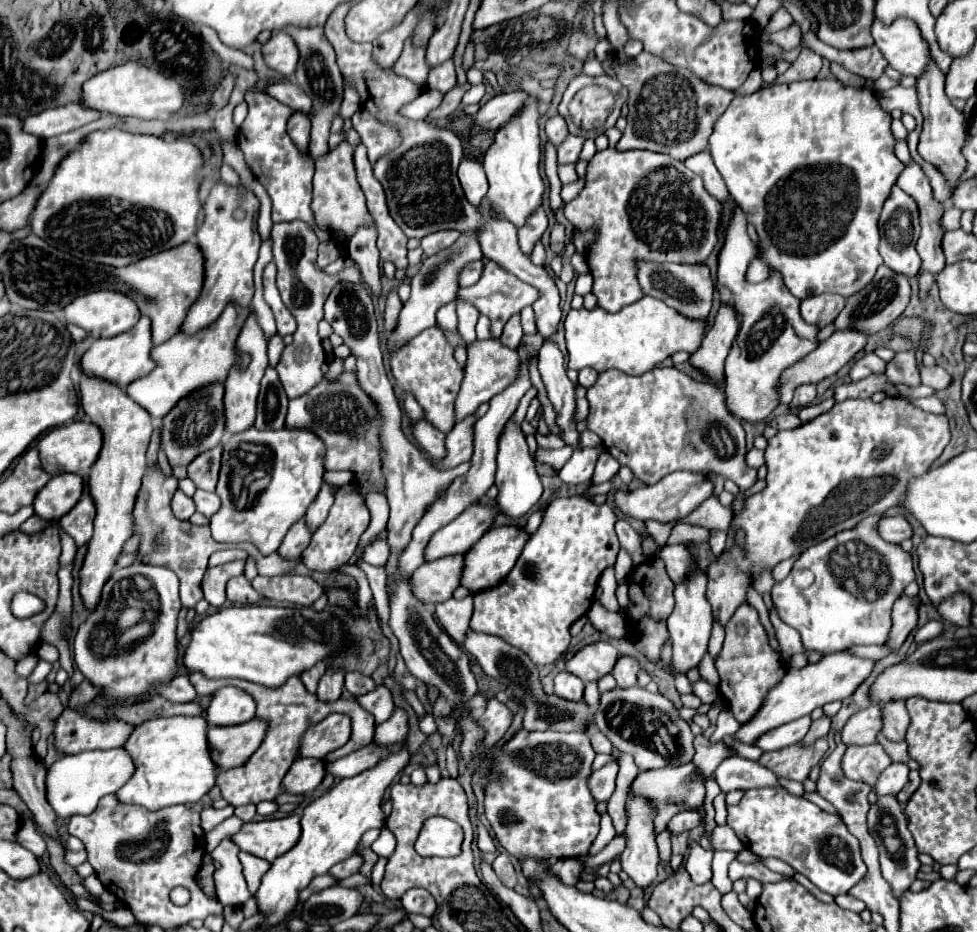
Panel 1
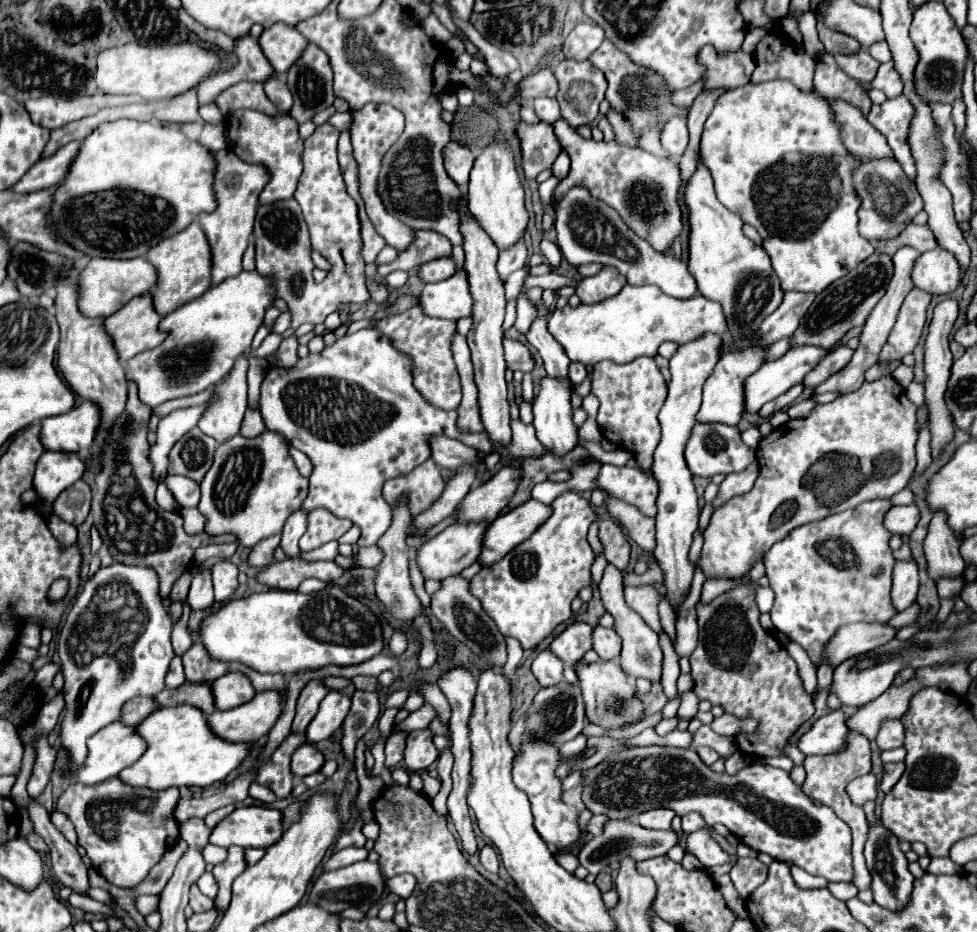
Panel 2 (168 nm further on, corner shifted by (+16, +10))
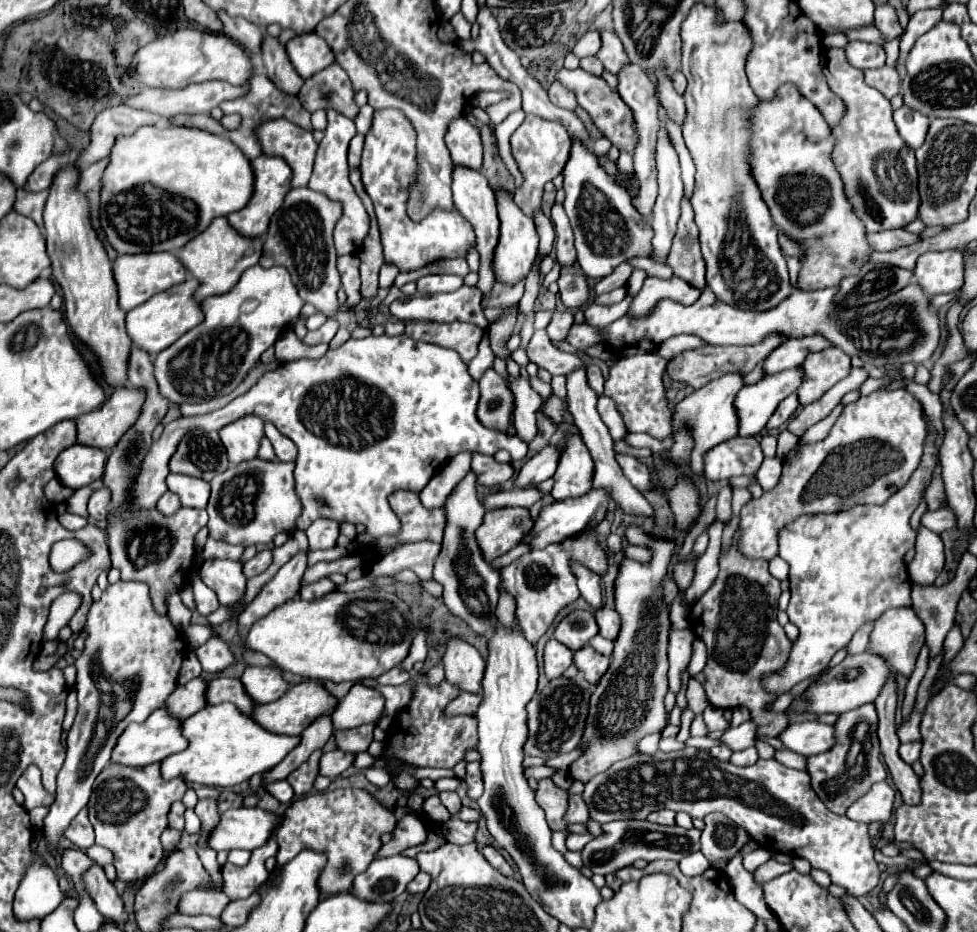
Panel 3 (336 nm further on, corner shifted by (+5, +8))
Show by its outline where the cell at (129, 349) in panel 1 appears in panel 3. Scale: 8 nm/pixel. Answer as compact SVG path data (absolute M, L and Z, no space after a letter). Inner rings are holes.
M187 279L167 291L153 295L149 301L145 301L143 305L129 311L127 313L127 333L129 333L131 341L135 343L135 347L139 347L139 349L147 351L151 357L155 357L167 345L173 345L181 335L185 335L187 331L197 327L203 321L201 307L191 297L193 291L197 289L197 285L199 283L195 279Z

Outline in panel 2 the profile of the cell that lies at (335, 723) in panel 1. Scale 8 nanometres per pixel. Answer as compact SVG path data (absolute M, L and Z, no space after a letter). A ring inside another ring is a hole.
M330 691L324 697L318 715L312 719L312 723L306 729L308 743L318 743L332 737L332 733L340 729L342 721L346 719L350 711L350 703L352 703L350 697L342 695L340 691Z

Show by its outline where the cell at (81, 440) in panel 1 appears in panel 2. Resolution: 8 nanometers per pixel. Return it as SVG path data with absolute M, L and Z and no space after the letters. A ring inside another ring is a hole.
M84 401L72 411L42 421L42 441L50 451L86 453L100 427L100 407Z

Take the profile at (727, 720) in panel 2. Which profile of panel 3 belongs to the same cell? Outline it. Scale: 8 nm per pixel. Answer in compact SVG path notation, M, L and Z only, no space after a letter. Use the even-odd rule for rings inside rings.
M707 707L703 711L703 717L705 717L705 723L711 731L727 731L731 727L731 721L727 721L721 715L721 709L717 709L717 707Z

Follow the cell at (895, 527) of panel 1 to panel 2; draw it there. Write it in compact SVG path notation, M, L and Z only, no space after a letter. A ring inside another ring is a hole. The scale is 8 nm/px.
M908 505L908 507L892 507L886 513L884 525L888 525L888 529L892 529L892 533L904 535L904 533L912 533L918 521L920 521L918 507L916 505Z

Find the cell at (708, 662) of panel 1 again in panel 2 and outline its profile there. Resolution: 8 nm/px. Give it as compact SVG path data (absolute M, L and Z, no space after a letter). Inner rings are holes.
M694 569L694 579L690 587L690 595L680 605L680 613L676 619L676 642L674 649L680 657L689 657L692 649L698 644L698 625L696 625L696 601L700 599L702 583L706 581L706 575L702 569Z

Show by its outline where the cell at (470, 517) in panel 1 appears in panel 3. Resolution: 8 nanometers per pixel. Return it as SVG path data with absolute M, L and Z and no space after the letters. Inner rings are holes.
M553 445L545 447L541 453L537 453L533 459L529 459L521 467L521 471L515 479L515 487L529 489L529 487L539 485L541 481L553 477L555 469L557 469L557 461L559 461L559 449Z

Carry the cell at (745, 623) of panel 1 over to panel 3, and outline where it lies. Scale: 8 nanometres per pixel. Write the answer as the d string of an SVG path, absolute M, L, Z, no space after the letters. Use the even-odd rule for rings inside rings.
M735 543L731 545L729 553L719 557L719 565L721 565L719 577L715 579L711 589L705 591L691 605L691 611L689 611L691 629L697 637L703 639L703 643L707 645L707 651L709 651L709 659L703 669L703 673L705 673L703 687L705 687L707 699L713 707L719 707L719 709L731 707L731 705L745 705L751 711L751 721L757 727L757 737L777 737L779 731L783 731L783 727L787 727L789 719L785 713L777 713L769 707L769 703L773 703L777 699L777 695L771 695L769 691L765 691L763 677L767 677L771 673L779 673L785 667L785 663L789 659L789 651L793 647L793 643L787 639L783 627L777 623L777 599L781 595L779 581L769 573L767 561L743 559L743 555L735 549Z

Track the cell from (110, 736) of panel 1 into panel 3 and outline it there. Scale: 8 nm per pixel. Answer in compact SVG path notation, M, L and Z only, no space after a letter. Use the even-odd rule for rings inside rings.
M197 677L189 681L187 685L179 685L163 703L163 709L175 719L185 719L199 709L203 709L205 703L205 679Z

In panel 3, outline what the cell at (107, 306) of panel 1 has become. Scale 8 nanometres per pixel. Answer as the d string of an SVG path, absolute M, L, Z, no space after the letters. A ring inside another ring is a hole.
M147 253L147 255L117 255L117 259L113 261L113 275L119 289L119 307L123 311L131 311L141 303L145 303L155 293L185 281L187 271L171 253Z

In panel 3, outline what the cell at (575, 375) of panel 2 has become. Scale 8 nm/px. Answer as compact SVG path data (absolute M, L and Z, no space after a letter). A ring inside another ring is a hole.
M589 365L585 371L587 371L587 379L589 379L589 385L593 387L593 391L597 395L603 395L603 375L601 375L601 369L597 365Z

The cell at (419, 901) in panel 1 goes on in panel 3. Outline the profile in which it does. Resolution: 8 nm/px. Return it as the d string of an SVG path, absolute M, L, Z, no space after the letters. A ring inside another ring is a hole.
M421 871L421 873L417 873L415 879L407 885L407 891L409 891L409 893L423 893L423 891L427 891L429 883L431 883L431 877Z

